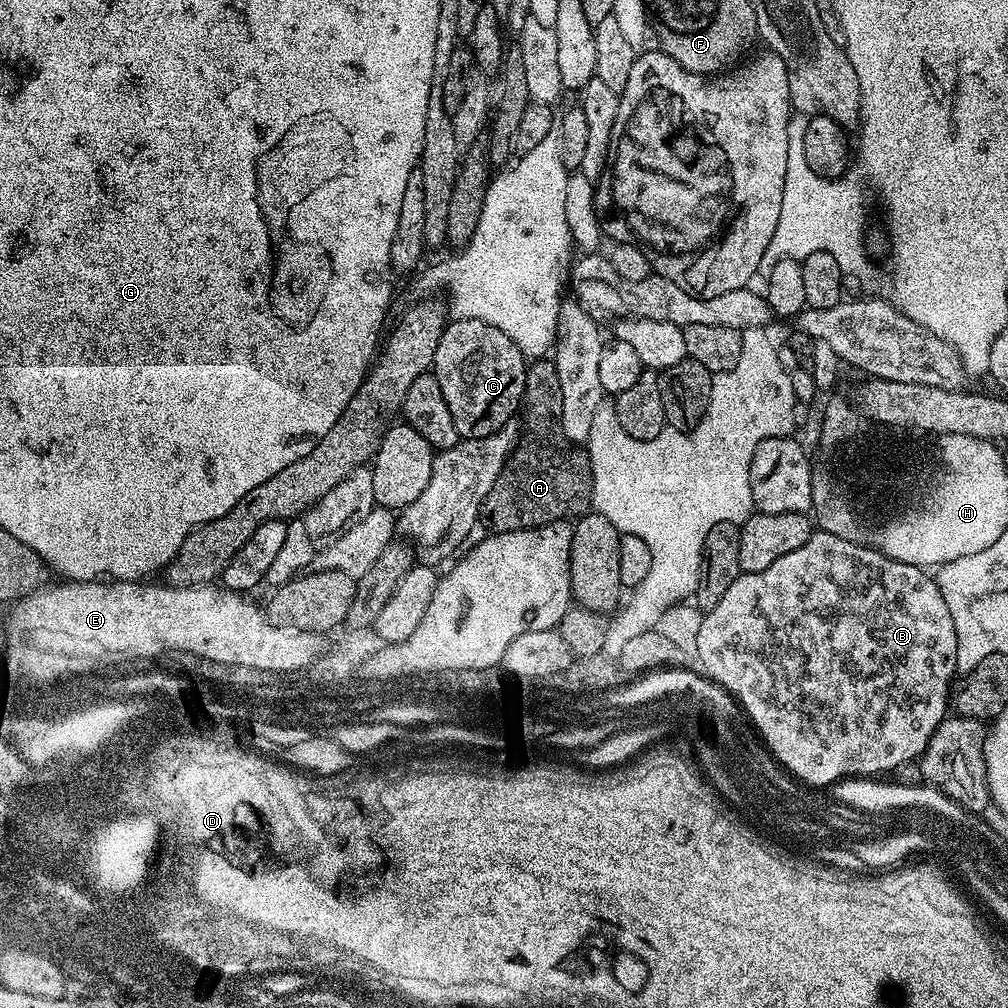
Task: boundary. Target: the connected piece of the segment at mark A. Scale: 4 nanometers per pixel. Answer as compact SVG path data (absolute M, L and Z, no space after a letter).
M544 358L529 363L522 401L522 435L517 439L508 461L504 463L502 474L498 474L494 486L490 486L490 494L486 494L480 508L480 520L488 523L492 532L513 532L546 526L556 520L579 518L592 508L592 468L588 465L587 455L572 445L560 429L560 401L557 392L555 367Z

